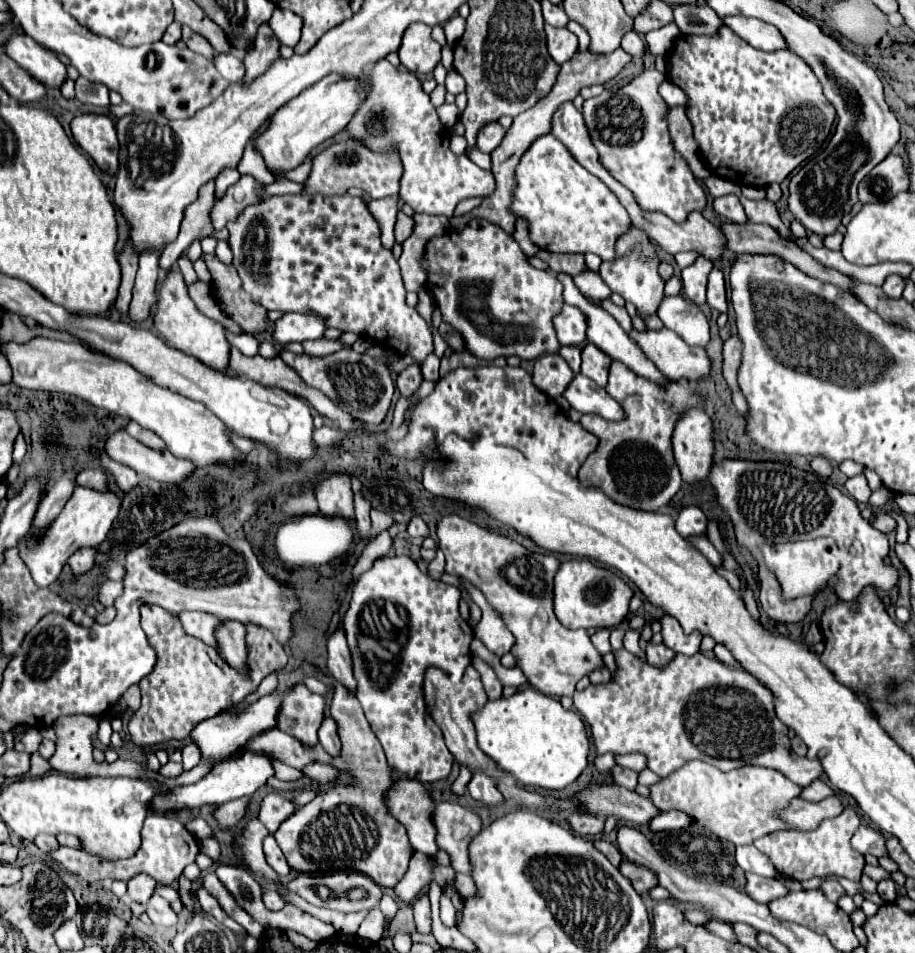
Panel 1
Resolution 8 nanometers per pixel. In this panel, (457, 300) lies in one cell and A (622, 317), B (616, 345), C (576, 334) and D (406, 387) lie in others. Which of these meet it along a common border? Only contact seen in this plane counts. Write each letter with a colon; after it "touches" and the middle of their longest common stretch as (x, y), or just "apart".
A: apart
B: touches (562, 288)
C: touches (552, 325)
D: apart

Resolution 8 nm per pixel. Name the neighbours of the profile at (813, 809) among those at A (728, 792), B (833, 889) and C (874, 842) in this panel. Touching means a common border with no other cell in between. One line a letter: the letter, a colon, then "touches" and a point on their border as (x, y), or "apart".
A: touches (786, 809)
B: apart
C: apart

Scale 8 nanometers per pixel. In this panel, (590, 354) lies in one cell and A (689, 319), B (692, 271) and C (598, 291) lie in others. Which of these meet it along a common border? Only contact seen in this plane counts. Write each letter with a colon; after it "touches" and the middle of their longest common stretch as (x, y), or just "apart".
A: apart
B: apart
C: apart

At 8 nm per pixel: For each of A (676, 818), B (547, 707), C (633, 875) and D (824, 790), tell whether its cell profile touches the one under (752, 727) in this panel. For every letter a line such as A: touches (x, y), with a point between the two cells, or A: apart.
A: apart
B: touches (578, 714)
C: apart
D: touches (811, 782)

